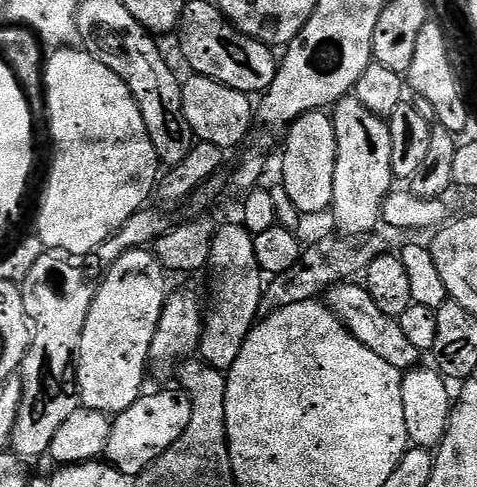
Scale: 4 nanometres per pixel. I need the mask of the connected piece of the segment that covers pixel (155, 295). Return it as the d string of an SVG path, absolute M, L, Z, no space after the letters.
M138 249L123 253L123 257L109 264L104 275L105 280L102 278L97 284L97 292L91 301L87 321L83 325L81 343L77 346L75 394L80 406L116 417L119 413L131 409L131 405L135 405L135 401L143 394L141 386L145 383L145 366L151 363L151 341L155 337L155 329L159 325L159 317L163 313L167 298L167 272L152 250Z

